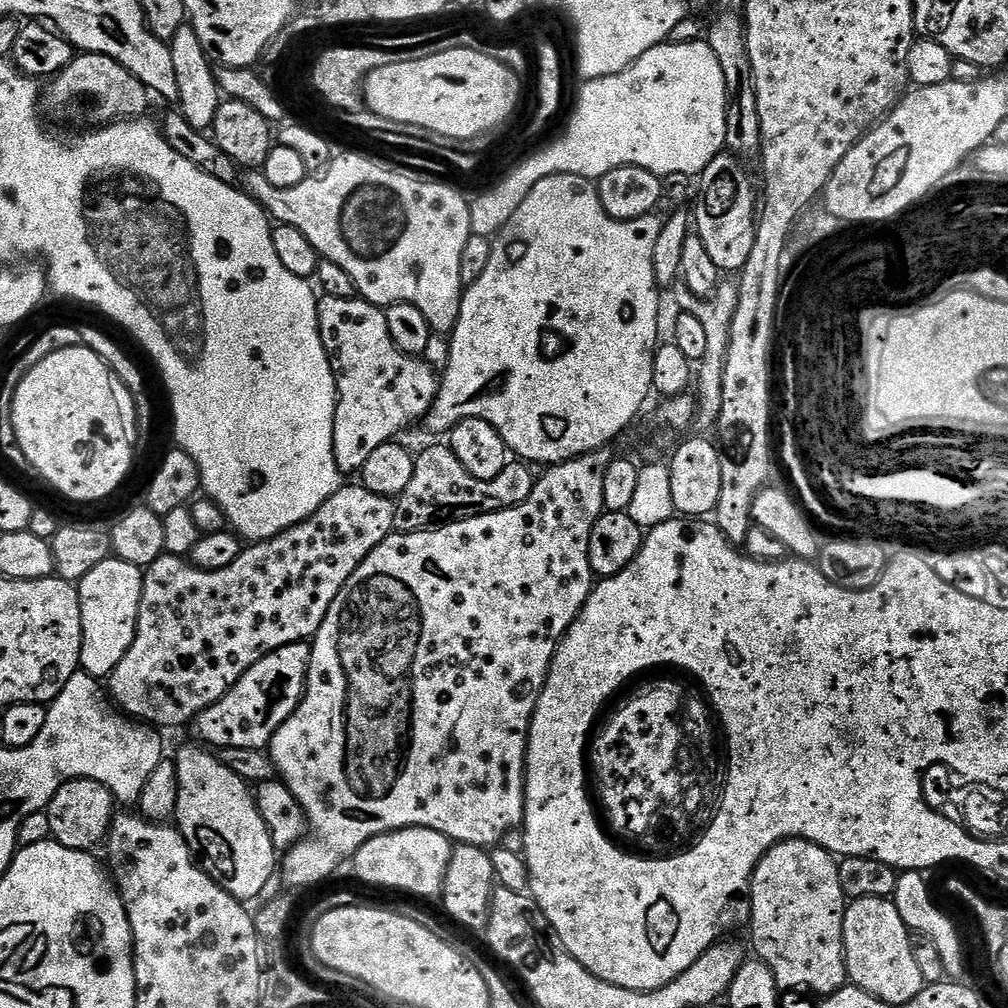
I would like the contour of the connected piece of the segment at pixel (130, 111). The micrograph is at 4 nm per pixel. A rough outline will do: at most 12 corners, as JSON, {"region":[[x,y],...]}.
{"region":[[97,52],[77,55],[42,100],[60,120],[145,115],[150,89]]}

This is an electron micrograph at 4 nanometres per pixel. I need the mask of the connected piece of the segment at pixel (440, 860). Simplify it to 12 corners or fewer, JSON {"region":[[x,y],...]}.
{"region":[[399,828],[370,838],[350,867],[364,884],[439,897],[453,841]]}

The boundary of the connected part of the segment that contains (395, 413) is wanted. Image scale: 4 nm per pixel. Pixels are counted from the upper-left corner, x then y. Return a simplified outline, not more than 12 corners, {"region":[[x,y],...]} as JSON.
{"region":[[318,300],[336,379],[334,458],[356,474],[423,421],[438,373],[385,309]]}

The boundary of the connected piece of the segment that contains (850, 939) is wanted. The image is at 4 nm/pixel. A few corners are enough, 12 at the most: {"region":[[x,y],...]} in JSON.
{"region":[[891,899],[844,909],[849,981],[889,1006],[926,986]]}

